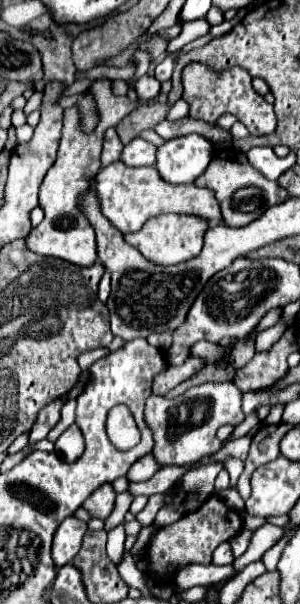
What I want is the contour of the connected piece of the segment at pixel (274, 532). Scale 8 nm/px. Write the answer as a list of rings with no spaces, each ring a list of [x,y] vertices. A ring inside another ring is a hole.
[[[263,524],[261,528],[257,528],[253,534],[251,534],[251,542],[249,542],[249,548],[243,556],[235,558],[233,560],[233,570],[235,574],[239,574],[249,562],[255,562],[255,560],[261,560],[261,556],[265,554],[265,550],[269,550],[277,540],[279,536],[283,534],[281,528],[273,526],[273,524]]]

